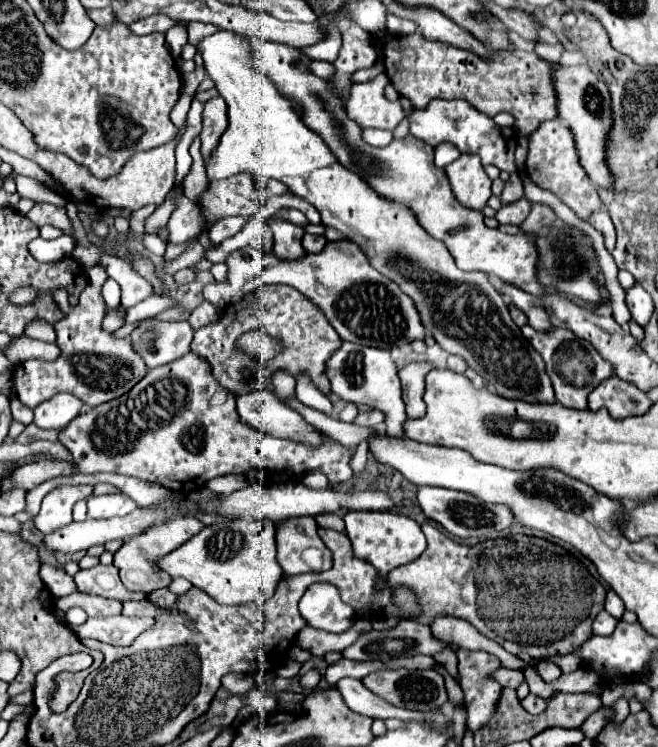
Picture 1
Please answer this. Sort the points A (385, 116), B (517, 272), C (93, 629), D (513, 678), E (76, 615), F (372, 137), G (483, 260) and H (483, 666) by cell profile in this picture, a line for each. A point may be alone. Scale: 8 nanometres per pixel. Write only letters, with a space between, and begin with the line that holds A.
A
B G
C
D
E
F
H

